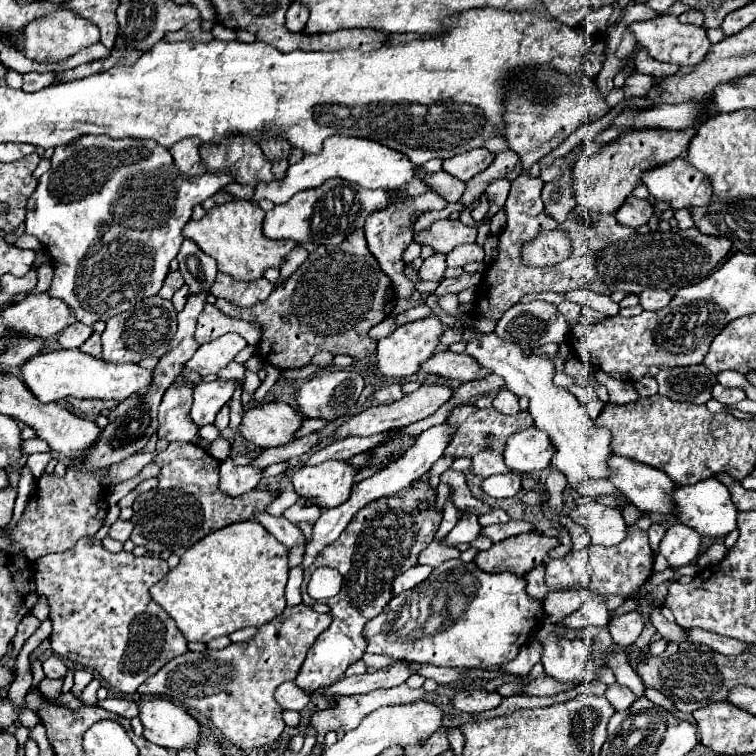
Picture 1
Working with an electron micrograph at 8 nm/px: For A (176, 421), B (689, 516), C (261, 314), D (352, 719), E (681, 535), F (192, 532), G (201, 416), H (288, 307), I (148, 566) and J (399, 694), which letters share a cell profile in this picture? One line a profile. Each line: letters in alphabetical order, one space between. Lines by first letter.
A
B
C H
D J
E
F
G
I

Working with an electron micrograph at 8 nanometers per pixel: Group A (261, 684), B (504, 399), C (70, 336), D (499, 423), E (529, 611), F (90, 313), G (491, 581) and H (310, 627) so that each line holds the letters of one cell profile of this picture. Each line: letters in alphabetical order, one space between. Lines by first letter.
A H
B
C
D
E G
F

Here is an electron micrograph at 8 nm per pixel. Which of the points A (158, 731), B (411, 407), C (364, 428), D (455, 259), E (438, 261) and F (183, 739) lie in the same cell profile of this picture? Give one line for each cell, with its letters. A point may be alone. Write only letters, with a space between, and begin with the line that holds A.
A F
B C
D
E

